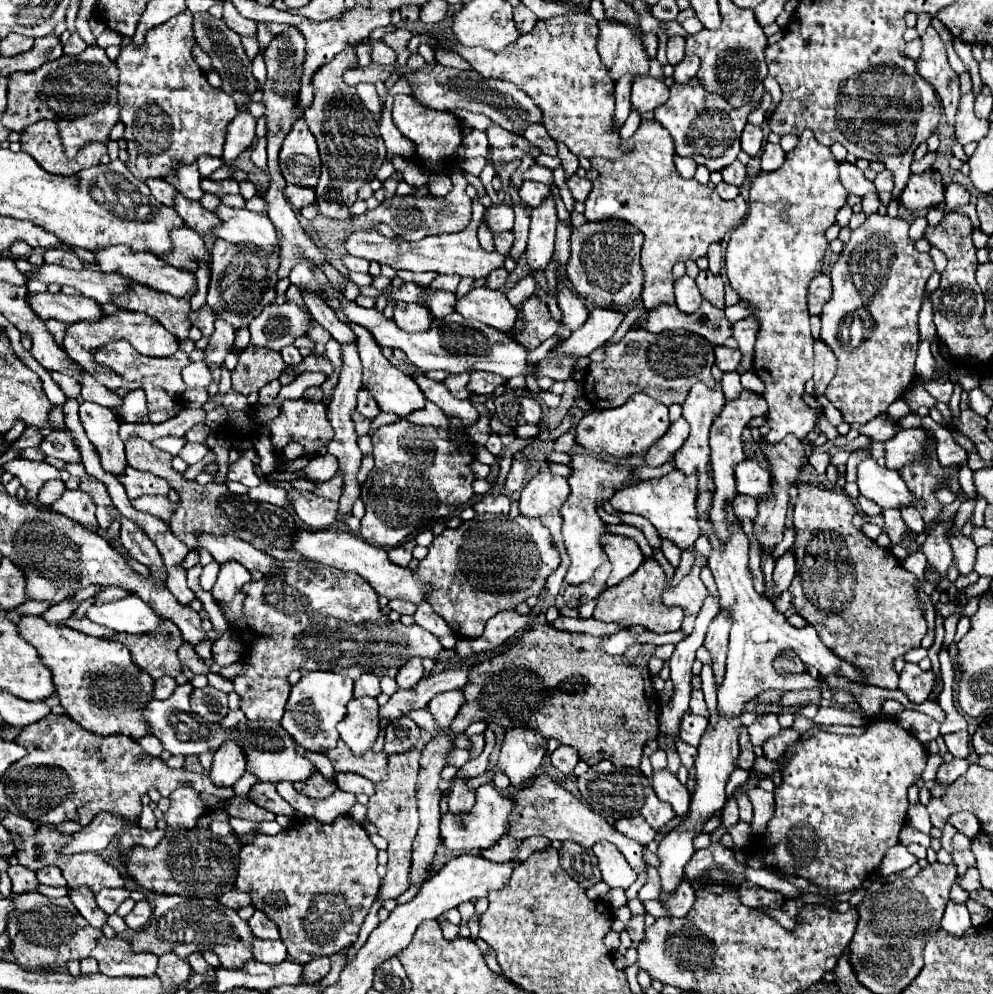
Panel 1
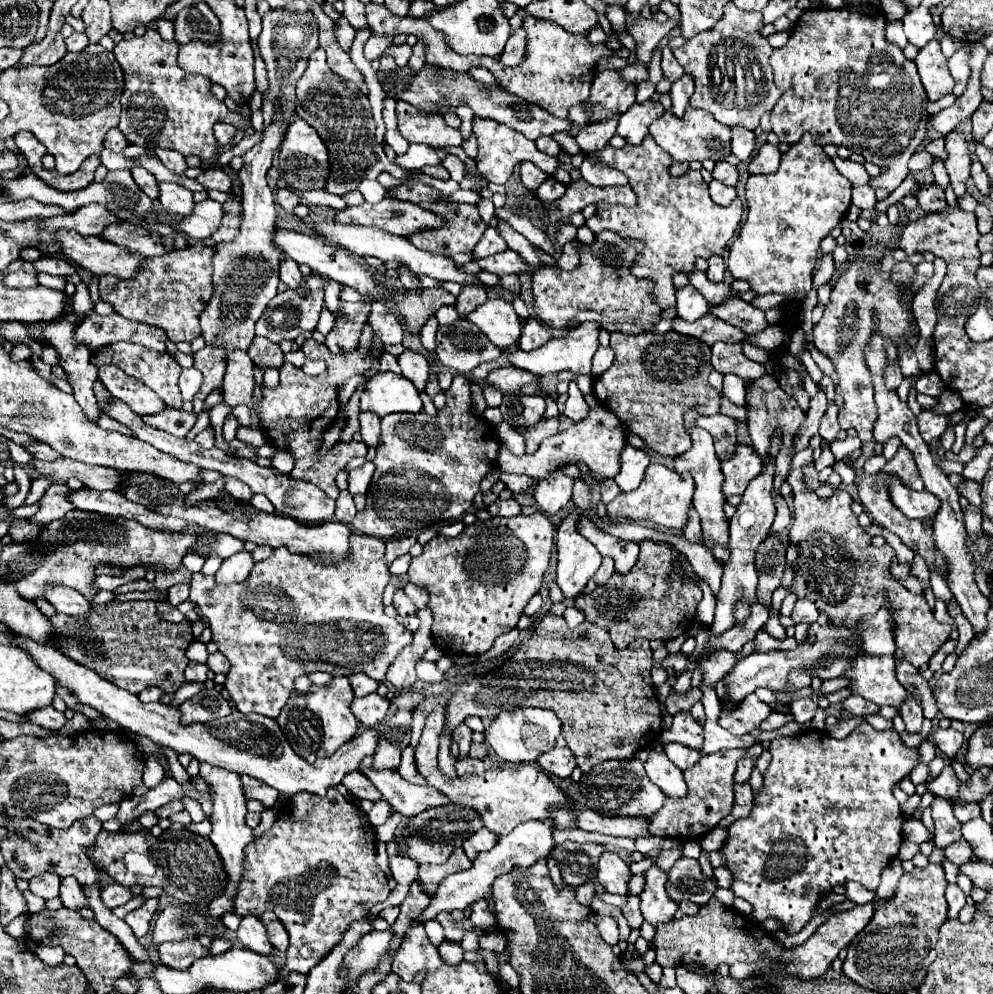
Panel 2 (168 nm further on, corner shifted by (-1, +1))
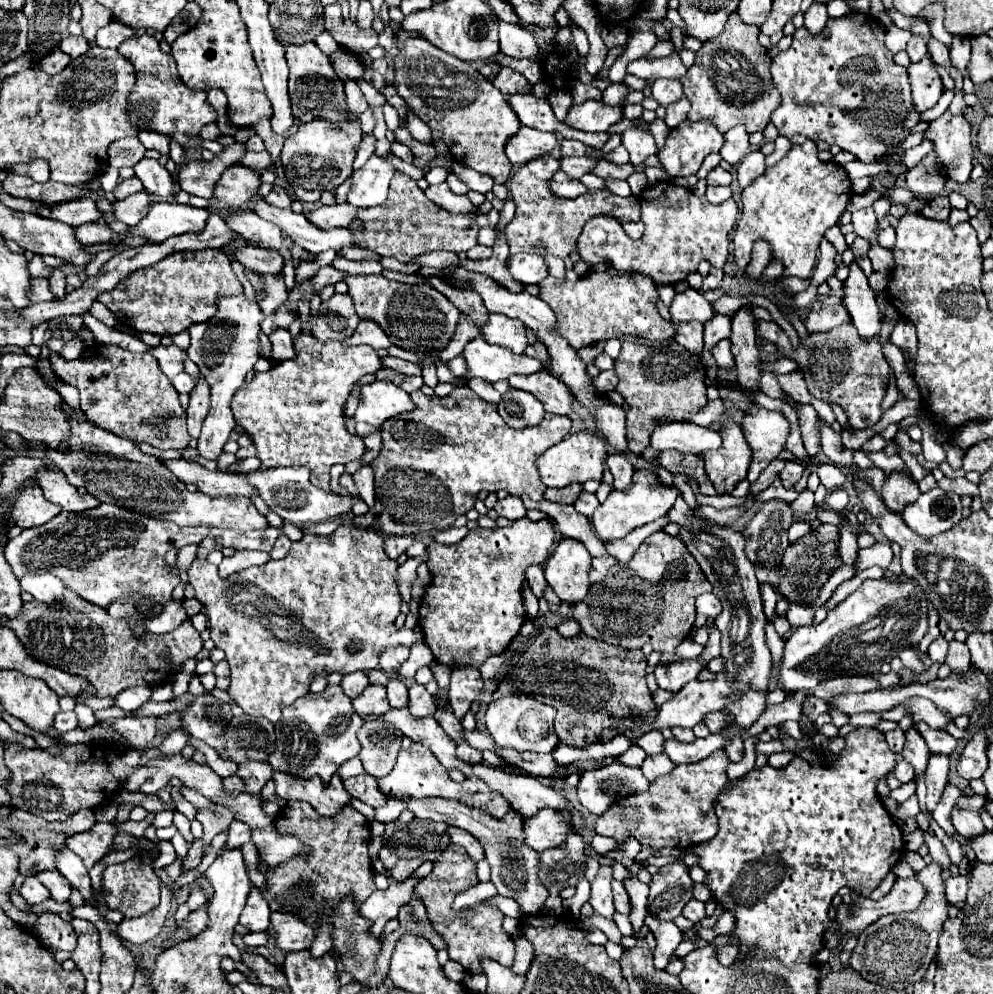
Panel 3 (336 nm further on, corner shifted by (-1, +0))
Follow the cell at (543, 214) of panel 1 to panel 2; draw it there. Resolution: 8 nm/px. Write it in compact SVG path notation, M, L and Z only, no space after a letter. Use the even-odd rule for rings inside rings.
M548 178L548 180L544 180L544 184L536 190L536 196L538 196L538 200L540 200L542 206L548 206L548 204L556 202L560 196L564 196L564 192L566 192L566 186L564 186L564 184L560 184L560 182L554 180L554 178Z

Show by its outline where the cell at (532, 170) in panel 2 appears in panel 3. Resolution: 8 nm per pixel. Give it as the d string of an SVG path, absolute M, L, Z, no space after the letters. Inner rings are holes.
M520 127L518 133L514 133L508 141L506 141L506 157L510 159L510 163L514 167L526 165L532 159L538 159L542 155L546 155L552 147L556 145L556 135L554 133L544 133L544 131L536 131L530 127Z

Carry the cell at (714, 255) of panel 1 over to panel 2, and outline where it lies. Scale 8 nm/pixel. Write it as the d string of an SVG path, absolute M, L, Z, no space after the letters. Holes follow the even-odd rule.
M710 256L708 258L708 270L706 270L706 274L708 274L708 278L712 282L722 282L724 270L726 270L726 266L724 266L724 258L722 256Z

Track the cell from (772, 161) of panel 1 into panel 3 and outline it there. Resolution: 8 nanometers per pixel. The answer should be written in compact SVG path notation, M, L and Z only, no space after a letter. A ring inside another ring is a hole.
M752 151L752 153L748 153L748 155L744 157L744 161L740 163L736 179L738 179L740 187L744 189L744 187L748 187L756 177L760 177L760 173L764 173L764 171L766 171L766 169L764 169L764 155L762 155L760 151Z

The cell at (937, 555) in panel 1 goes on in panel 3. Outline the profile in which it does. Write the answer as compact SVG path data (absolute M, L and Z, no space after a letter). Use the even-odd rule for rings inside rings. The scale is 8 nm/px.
M950 641L948 647L948 655L946 655L946 663L952 669L952 673L960 673L966 671L970 667L970 657L968 657L968 647L960 641Z

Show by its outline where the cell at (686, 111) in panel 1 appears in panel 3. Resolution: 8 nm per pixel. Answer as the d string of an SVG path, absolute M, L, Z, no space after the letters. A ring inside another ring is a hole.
M684 121L670 131L658 159L670 177L690 177L700 169L706 155L718 153L724 135L712 129L708 121Z

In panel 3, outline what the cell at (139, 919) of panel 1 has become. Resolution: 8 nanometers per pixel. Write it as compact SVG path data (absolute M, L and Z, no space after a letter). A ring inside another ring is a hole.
M162 887L160 905L156 909L152 909L152 913L146 913L146 915L134 917L134 919L124 919L116 927L116 933L126 943L142 945L160 933L170 909L172 909L172 891L168 887Z

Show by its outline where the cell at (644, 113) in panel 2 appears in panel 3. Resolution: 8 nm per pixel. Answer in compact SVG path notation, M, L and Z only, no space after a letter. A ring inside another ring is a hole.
M632 127L622 133L622 145L630 153L630 163L634 165L634 171L642 173L644 171L644 161L650 155L656 155L656 143L650 131Z

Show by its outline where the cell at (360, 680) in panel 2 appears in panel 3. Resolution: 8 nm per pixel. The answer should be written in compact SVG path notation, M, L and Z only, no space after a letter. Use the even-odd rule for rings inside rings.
M356 671L356 673L348 673L344 675L340 687L344 689L344 693L350 697L350 699L356 699L360 695L360 691L364 691L368 685L368 677L362 673L362 671Z

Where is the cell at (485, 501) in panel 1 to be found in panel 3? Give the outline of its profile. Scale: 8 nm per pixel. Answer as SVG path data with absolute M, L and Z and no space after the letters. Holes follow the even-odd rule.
M508 495L506 499L498 501L494 509L496 509L496 513L498 513L500 517L506 517L506 519L510 519L510 521L522 519L522 517L526 515L524 503L520 501L520 497L514 497L514 495Z

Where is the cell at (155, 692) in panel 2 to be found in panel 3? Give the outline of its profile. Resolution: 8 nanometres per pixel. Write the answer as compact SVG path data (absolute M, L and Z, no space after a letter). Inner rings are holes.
M132 687L124 689L120 695L116 695L116 707L124 711L136 711L140 705L144 705L152 695L152 689L148 687Z

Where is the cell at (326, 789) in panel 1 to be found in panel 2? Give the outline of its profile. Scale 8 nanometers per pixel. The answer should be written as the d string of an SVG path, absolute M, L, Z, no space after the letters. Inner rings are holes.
M328 788L326 796L316 796L312 792L294 794L292 800L280 808L274 826L244 848L244 874L238 882L234 904L236 912L242 916L274 912L284 924L290 936L286 966L280 970L280 978L284 978L290 972L308 974L336 944L340 944L348 924L364 918L370 908L384 902L388 894L388 880L376 864L374 826L368 822L366 812L348 804L336 788Z

